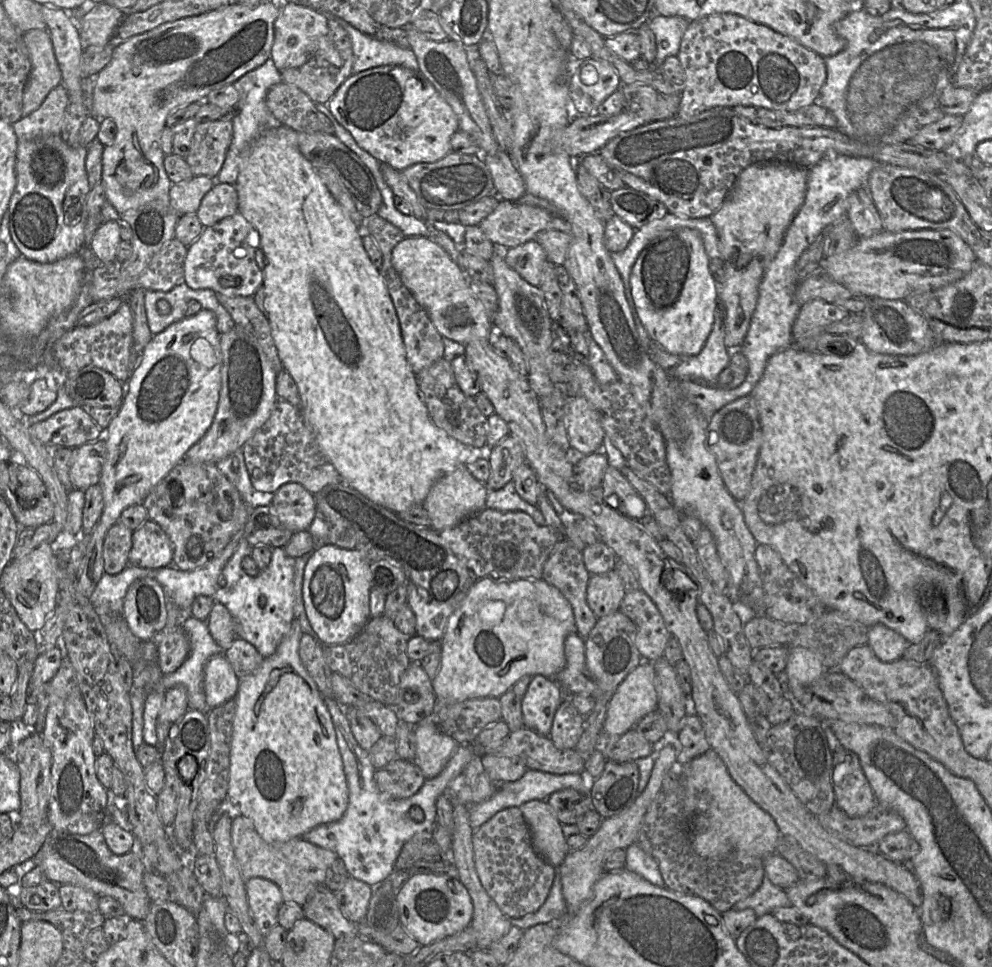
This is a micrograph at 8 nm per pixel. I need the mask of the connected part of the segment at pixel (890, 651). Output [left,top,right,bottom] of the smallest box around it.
[867,624,911,662]

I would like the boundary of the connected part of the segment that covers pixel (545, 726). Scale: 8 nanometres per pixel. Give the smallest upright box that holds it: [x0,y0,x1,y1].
[521,675,562,736]

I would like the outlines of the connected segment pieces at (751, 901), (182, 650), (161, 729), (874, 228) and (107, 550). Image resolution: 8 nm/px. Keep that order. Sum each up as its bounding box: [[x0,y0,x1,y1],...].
[[732,875,790,917],[151,629,190,675],[157,685,188,748],[846,186,883,238],[103,521,133,575]]

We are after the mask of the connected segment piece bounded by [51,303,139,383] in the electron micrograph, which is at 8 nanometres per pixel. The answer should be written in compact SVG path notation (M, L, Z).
M123 303L115 313L93 326L76 326L52 345L51 352L64 374L94 366L110 373L121 383L126 383L139 361L133 348L133 315L130 306Z

